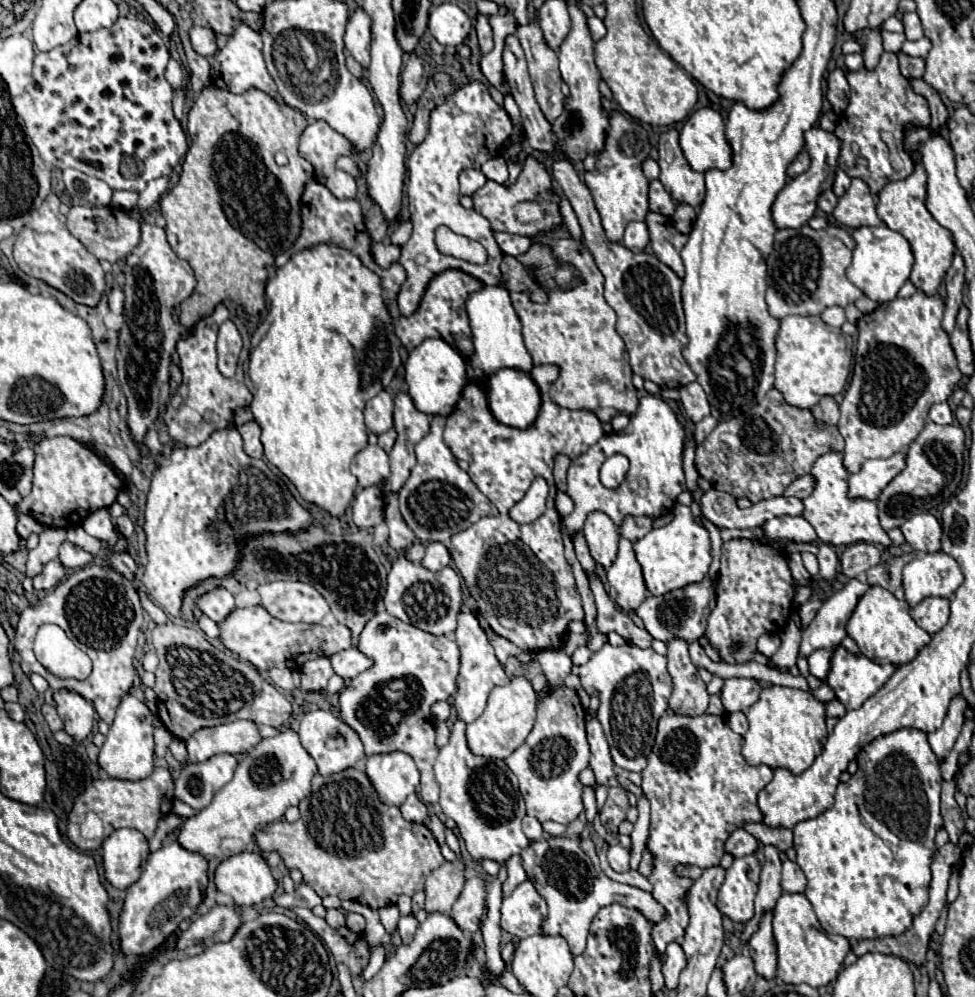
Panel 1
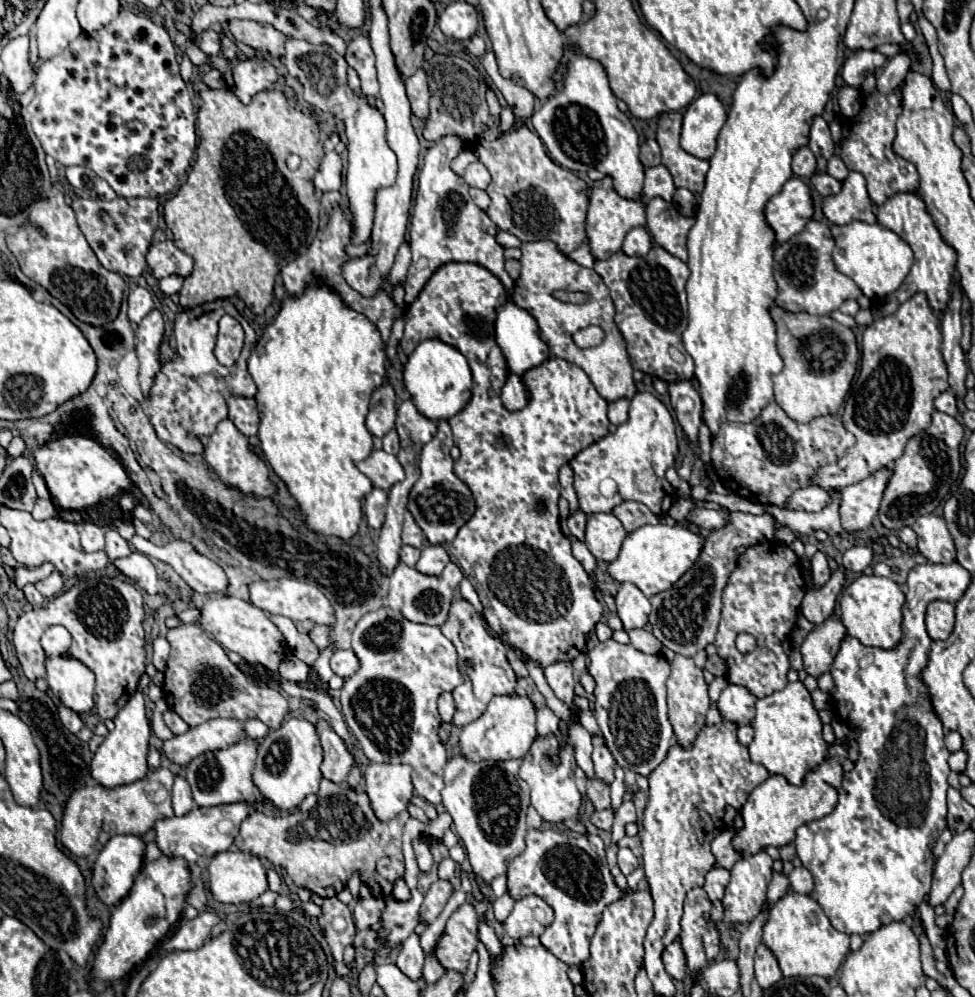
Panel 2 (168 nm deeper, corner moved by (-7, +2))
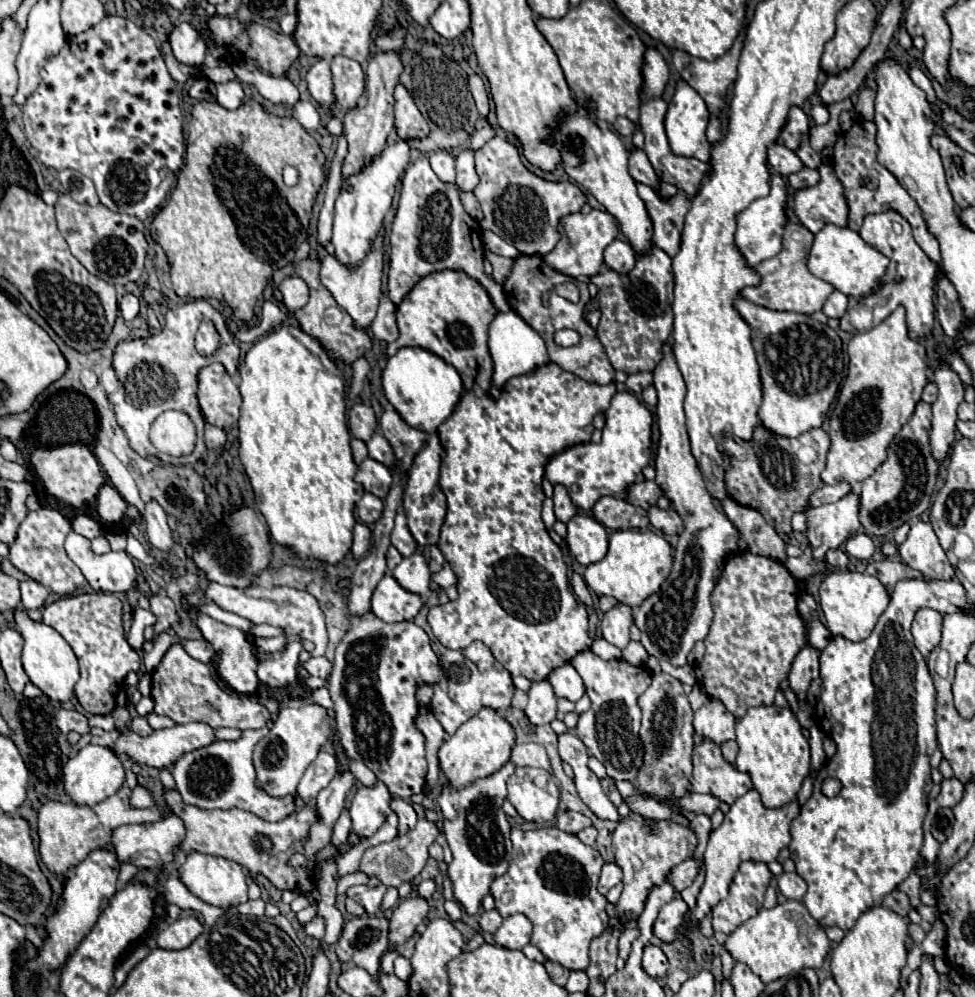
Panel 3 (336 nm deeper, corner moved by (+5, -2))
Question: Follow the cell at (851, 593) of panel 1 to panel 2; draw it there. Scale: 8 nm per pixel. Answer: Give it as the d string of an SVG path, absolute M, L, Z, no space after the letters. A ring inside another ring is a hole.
M836 615L826 619L822 625L814 627L814 631L800 645L804 669L808 675L818 679L822 673L830 669L844 635L846 635L846 629Z

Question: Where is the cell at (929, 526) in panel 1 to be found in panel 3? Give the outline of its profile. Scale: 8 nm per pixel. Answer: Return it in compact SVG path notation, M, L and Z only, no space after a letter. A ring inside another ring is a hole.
M928 521L912 523L906 541L898 547L906 565L918 569L930 579L952 579L954 569L938 543L938 537Z

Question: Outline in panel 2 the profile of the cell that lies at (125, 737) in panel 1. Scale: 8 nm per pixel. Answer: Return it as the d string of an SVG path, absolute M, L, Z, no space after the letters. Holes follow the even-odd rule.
M136 691L130 701L118 711L118 715L114 717L114 725L116 729L108 733L108 737L102 741L102 745L98 747L98 751L92 757L92 777L98 785L112 789L118 785L128 785L134 783L138 779L144 779L148 773L148 765L146 765L146 755L148 755L148 739L150 739L150 723L146 717L146 705L144 705L144 695L140 691Z

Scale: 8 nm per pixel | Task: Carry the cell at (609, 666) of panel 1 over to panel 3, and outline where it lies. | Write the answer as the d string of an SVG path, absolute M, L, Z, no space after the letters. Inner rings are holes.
M590 649L580 651L570 663L578 671L578 675L584 679L586 693L592 701L592 707L580 715L580 721L576 725L576 735L584 741L590 753L604 763L610 779L636 781L638 759L640 759L640 767L644 759L644 745L638 733L640 719L642 719L638 697L644 693L644 689L648 689L652 675L648 673L648 669L630 665L624 659L604 661Z

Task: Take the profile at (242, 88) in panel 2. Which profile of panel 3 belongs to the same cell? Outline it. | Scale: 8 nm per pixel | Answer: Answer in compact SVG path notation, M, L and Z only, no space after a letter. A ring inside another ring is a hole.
M234 79L234 81L228 81L228 83L222 83L222 85L216 85L216 99L222 107L226 109L238 109L242 105L242 99L244 99L244 89L242 85Z

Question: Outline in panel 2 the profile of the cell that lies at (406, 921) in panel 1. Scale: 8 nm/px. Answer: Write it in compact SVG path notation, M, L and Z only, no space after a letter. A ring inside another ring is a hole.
M412 933L398 949L396 955L396 965L398 969L412 981L422 977L422 965L424 965L424 951L418 943L418 935Z

